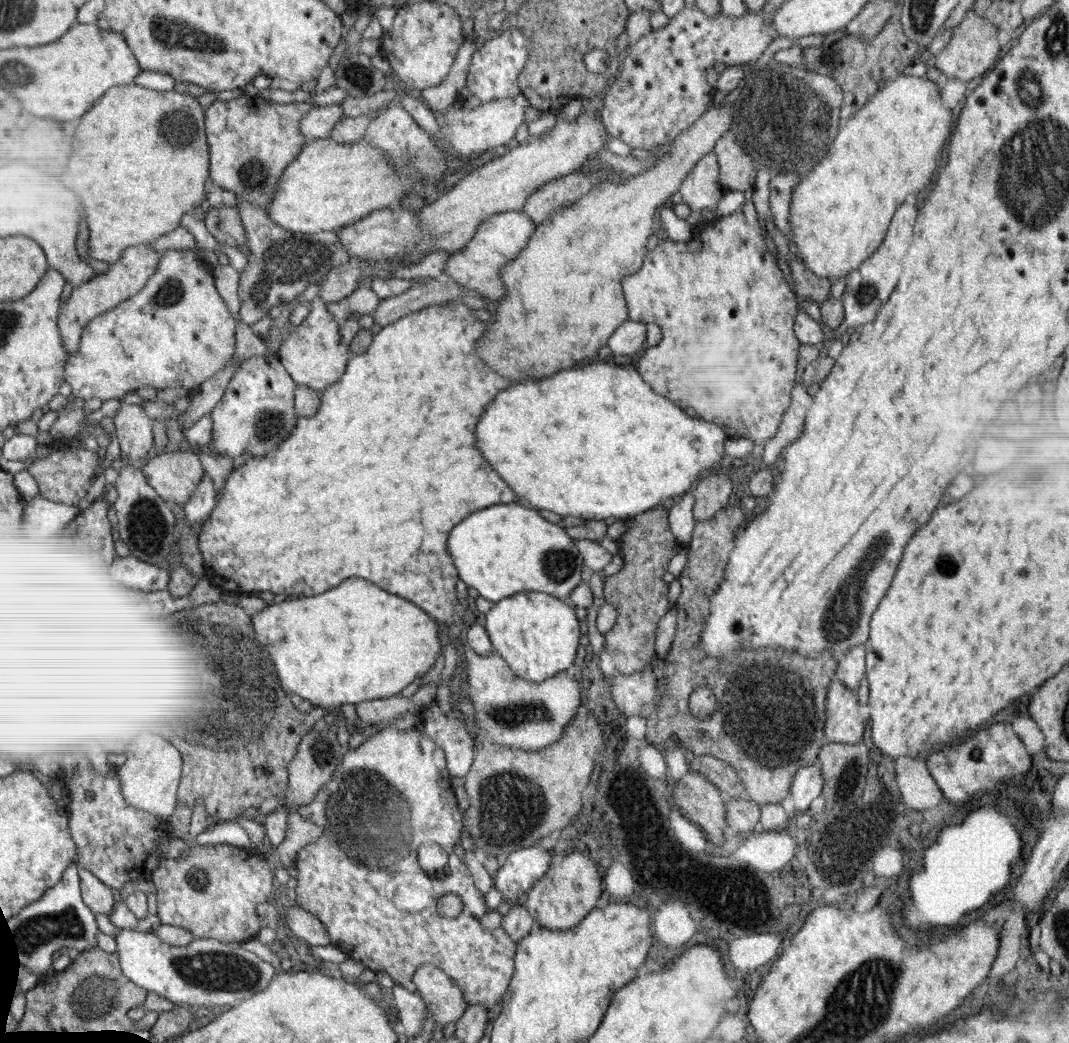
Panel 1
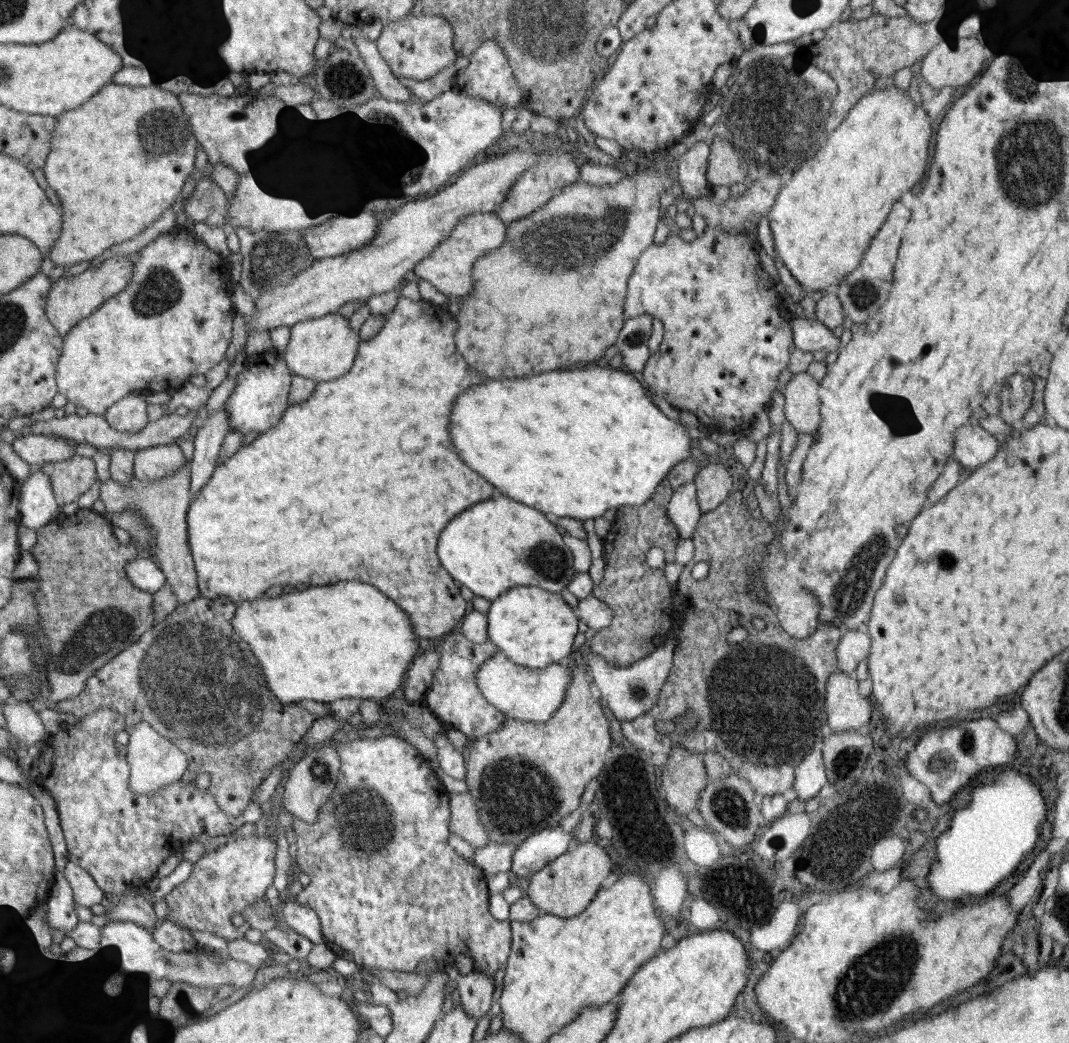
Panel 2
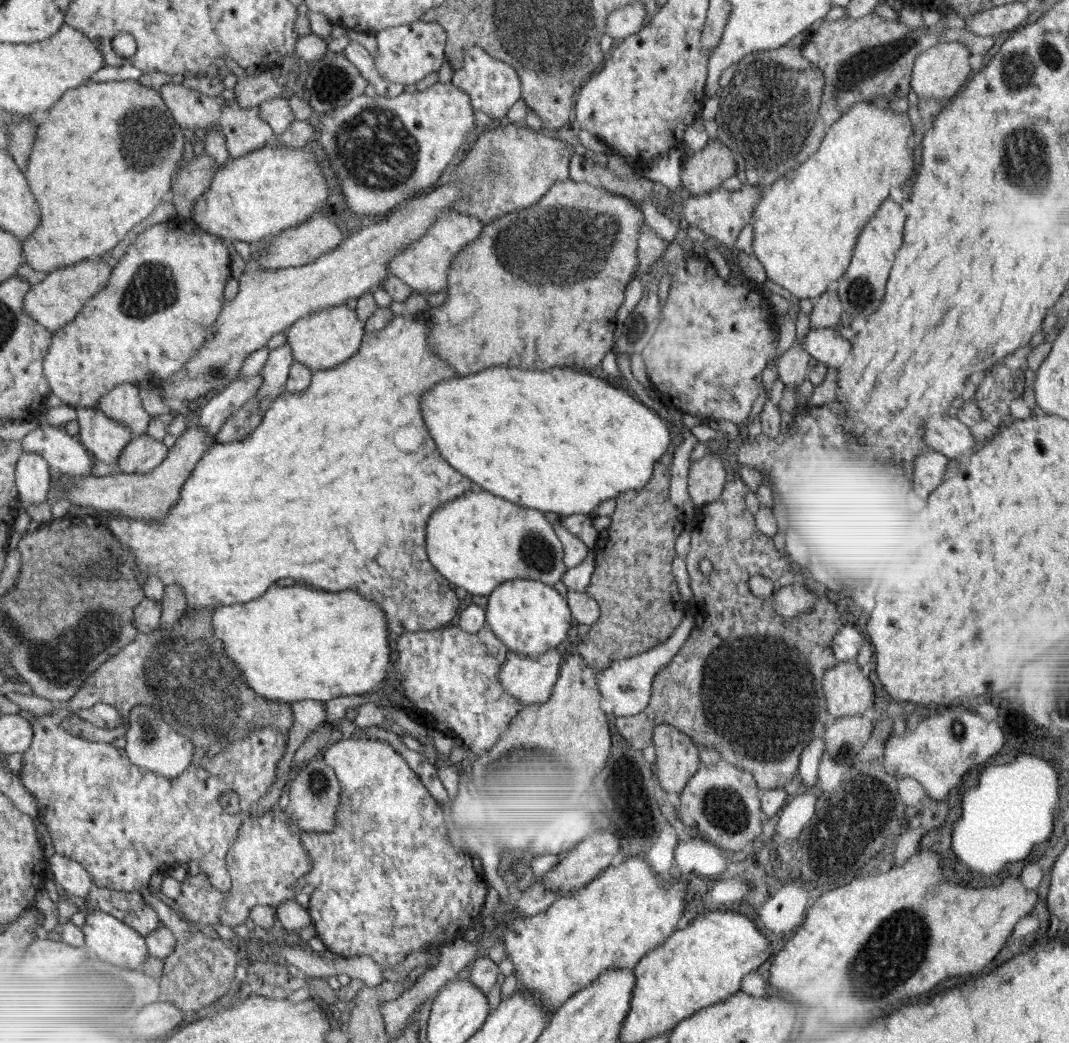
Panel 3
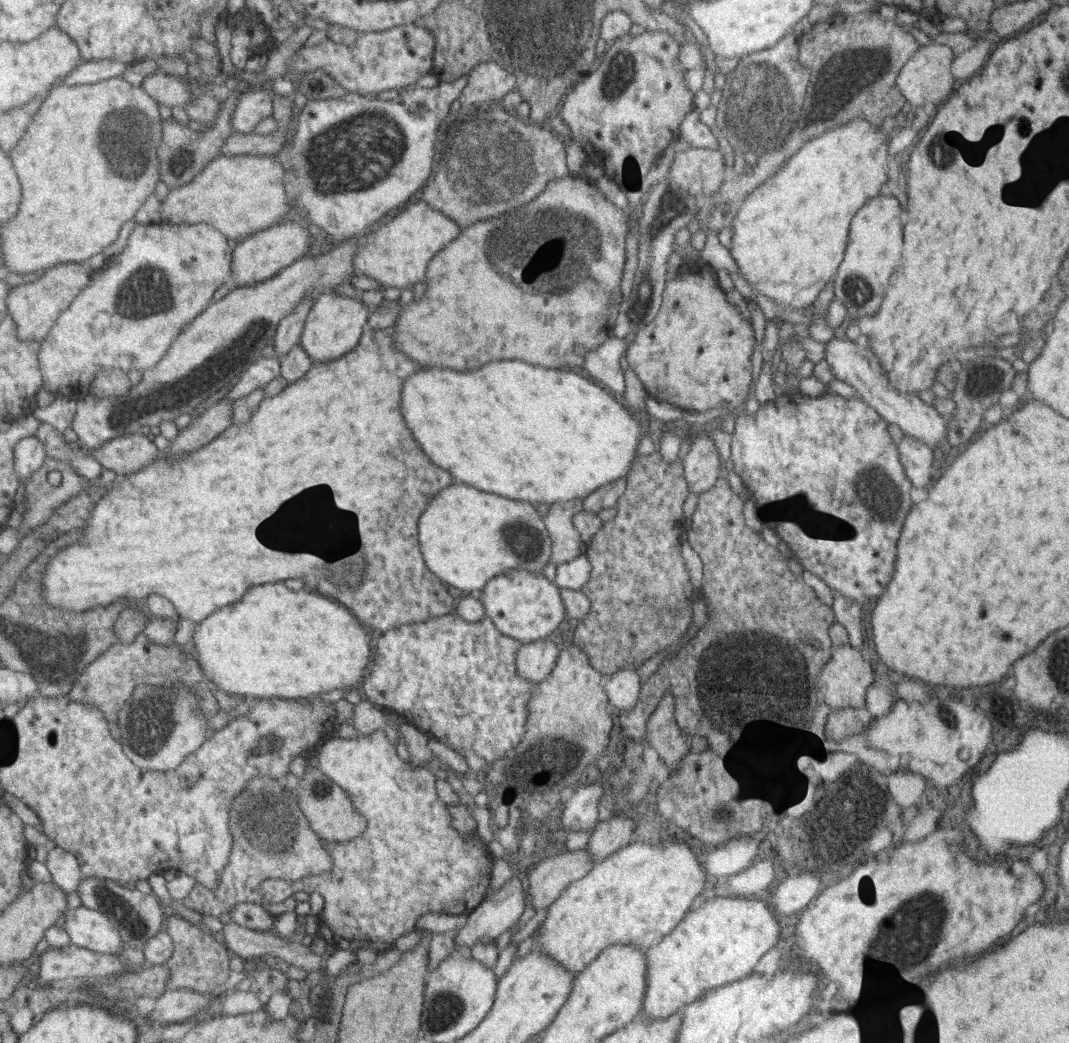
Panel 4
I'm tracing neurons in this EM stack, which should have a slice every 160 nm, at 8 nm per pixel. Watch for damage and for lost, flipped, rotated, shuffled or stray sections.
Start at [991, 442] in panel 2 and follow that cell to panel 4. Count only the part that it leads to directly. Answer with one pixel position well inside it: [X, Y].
[857, 366]

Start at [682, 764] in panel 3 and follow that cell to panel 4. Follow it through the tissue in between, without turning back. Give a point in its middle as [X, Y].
[663, 735]

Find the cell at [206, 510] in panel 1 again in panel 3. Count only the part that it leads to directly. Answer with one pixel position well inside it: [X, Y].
[227, 402]

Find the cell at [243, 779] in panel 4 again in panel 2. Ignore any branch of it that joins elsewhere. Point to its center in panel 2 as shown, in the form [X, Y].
[121, 837]

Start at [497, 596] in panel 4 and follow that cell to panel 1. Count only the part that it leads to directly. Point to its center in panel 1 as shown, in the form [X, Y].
[537, 635]

